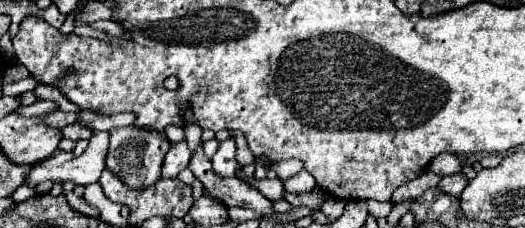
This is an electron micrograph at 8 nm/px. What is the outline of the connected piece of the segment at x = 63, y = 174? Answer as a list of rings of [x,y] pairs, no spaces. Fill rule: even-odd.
[[[94,130],[90,144],[82,156],[56,150],[44,162],[32,166],[30,174],[26,176],[26,184],[38,186],[42,182],[76,182],[76,184],[98,182],[104,170],[106,150],[108,150],[108,132]]]

